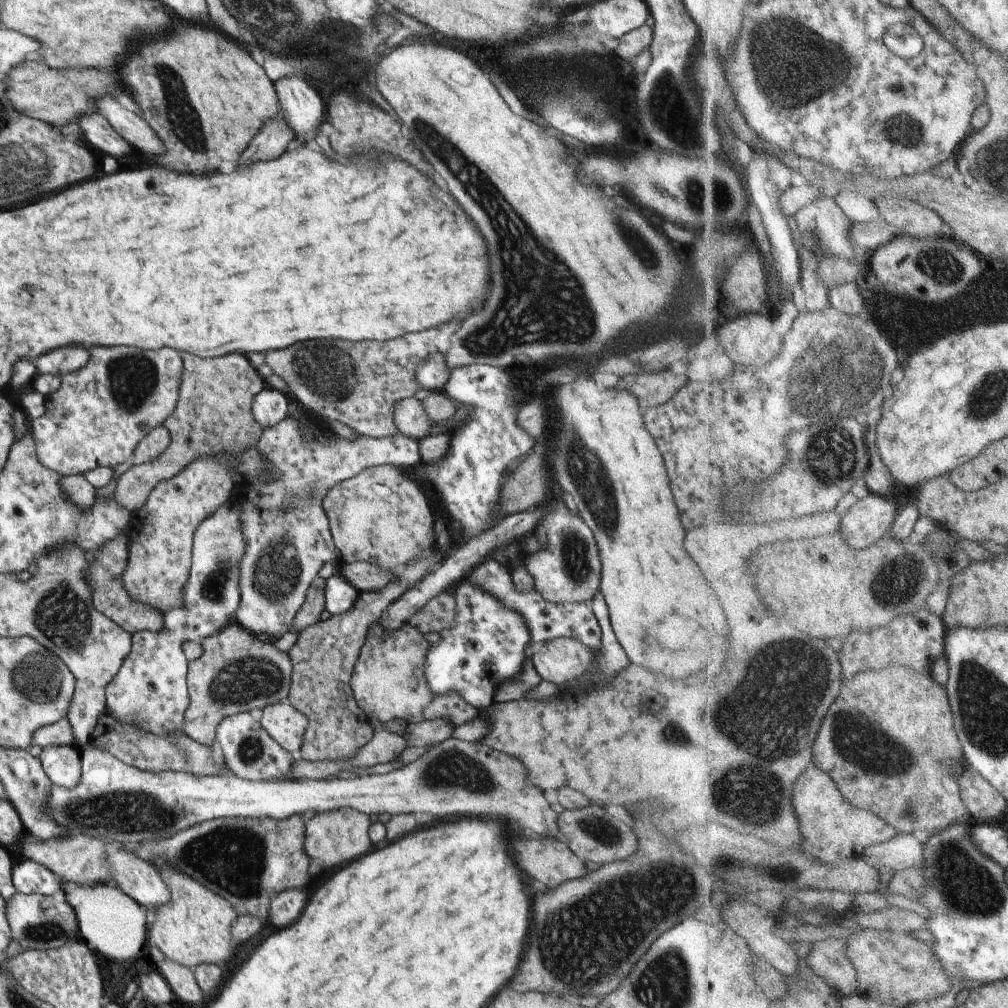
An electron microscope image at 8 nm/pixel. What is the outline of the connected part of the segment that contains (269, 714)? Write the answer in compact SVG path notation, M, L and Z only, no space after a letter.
M288 701L268 704L262 712L260 724L270 738L276 740L288 754L299 755L308 718Z

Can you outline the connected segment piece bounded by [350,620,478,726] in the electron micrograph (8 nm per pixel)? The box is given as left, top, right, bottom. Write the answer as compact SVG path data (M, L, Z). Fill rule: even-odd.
M380 620L370 626L350 679L356 704L369 720L376 718L383 722L398 721L402 725L412 725L440 717L450 720L454 726L462 726L478 716L476 708L458 692L432 694L424 678L424 662L430 648L432 644L424 640L412 621L392 630L388 636L382 632Z

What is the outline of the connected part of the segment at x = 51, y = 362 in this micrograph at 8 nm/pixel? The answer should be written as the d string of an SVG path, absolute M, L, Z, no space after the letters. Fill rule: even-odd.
M62 346L58 350L50 350L44 358L38 358L38 372L62 378L78 368L82 368L88 360L88 350L82 346Z

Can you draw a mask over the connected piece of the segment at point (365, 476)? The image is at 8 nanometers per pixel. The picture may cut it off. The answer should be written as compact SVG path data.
M382 465L364 468L358 474L338 482L334 488L328 490L323 506L328 516L335 547L345 562L372 563L380 566L380 570L394 573L400 565L416 560L416 554L421 556L434 542L434 524L426 496L415 480L400 466Z

